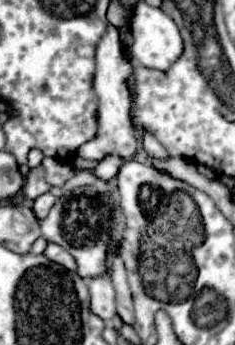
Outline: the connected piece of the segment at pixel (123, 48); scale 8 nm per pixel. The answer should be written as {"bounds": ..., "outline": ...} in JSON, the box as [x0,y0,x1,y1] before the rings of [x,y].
{"bounds":[77,25,137,161],"outline":[[[107,25],[105,35],[101,37],[97,45],[97,71],[95,71],[95,95],[99,101],[99,129],[97,135],[83,143],[77,149],[77,155],[89,161],[101,161],[107,155],[117,155],[125,161],[133,159],[137,149],[137,135],[131,125],[129,109],[131,109],[131,91],[129,91],[129,79],[133,75],[133,63],[127,57],[129,43],[121,39],[121,29],[115,29],[115,25]]]}

